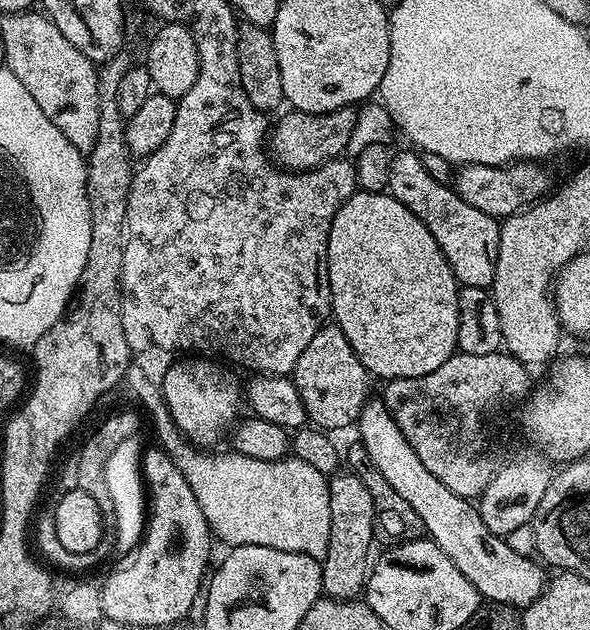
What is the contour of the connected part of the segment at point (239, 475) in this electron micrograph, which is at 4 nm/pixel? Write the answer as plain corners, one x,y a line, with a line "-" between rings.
195,453
199,455
191,455
187,460
182,460
183,476
189,481
189,485
193,489
193,497
197,497
197,505
201,505
201,513
205,513
205,521
211,527
212,536
216,540
219,539
226,545
231,547
244,547
245,545
265,545
273,549
281,549
282,551
291,551
294,555
312,555
314,559
322,560
327,553
329,545
329,533
331,532
331,522
329,521
329,483
328,480
317,469
313,469
313,465
309,465
305,461
288,457
286,459
278,459
277,461
265,461
258,459
252,455
244,455
242,453
234,453
235,455
207,455
211,453

